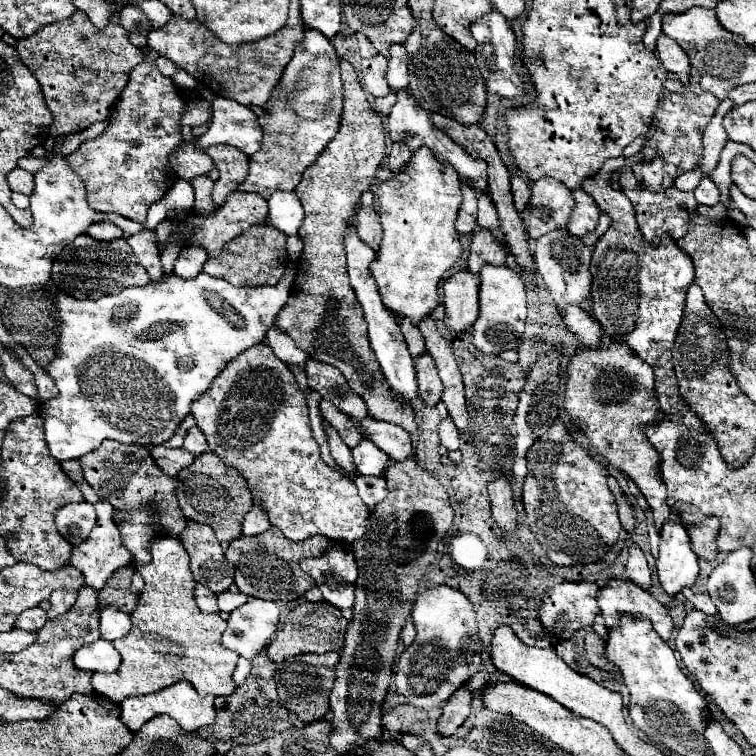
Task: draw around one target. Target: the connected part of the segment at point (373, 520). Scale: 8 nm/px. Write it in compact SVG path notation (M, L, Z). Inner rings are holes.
M415 457L389 465L385 481L389 495L371 511L367 533L351 543L359 577L353 619L349 621L331 691L331 745L347 755L365 739L381 739L381 703L393 679L399 633L411 617L419 583L437 555L437 545L453 523L447 491L429 471L415 463Z

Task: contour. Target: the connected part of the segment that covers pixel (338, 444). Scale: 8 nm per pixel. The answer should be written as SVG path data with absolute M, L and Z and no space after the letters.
M323 421L323 427L327 431L327 437L329 437L329 447L331 447L331 455L335 459L335 463L347 471L347 473L355 473L355 463L351 461L351 449L343 443L343 439L339 437L339 433L335 433L335 429L331 429L331 425L327 421Z

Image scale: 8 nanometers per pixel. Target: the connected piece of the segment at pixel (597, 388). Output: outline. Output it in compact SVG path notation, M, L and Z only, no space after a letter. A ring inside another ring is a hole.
M605 339L599 347L579 347L571 355L567 367L565 413L603 459L615 469L619 469L623 475L627 475L641 489L649 507L653 509L655 527L661 529L663 523L671 517L671 507L667 505L663 477L659 477L659 453L655 453L655 447L647 441L647 435L643 433L643 425L659 425L659 421L663 419L659 401L655 401L653 381L655 381L653 369L641 357L635 357L635 353L631 353L631 349L627 349L621 341Z

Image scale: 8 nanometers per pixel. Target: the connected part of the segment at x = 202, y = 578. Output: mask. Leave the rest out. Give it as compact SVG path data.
M187 521L179 541L191 557L191 571L195 581L207 585L213 593L223 593L233 583L235 565L225 559L221 543L209 525Z

